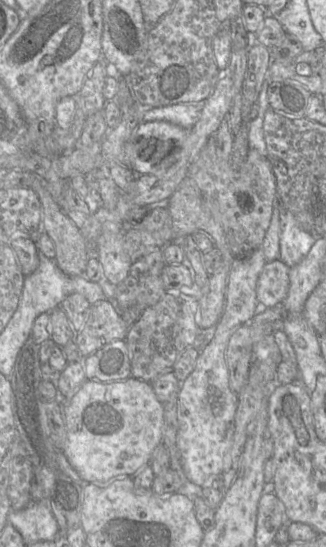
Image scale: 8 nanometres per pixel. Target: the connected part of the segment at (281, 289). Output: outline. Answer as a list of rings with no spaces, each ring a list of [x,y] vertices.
[[[281,260],[267,262],[257,282],[257,298],[267,307],[282,305],[287,297],[290,279],[289,266]]]

